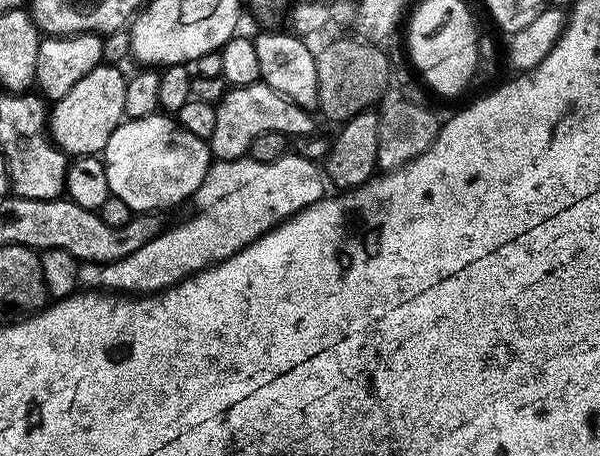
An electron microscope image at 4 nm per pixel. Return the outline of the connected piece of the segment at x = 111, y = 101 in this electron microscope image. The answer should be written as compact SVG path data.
M102 63L90 74L79 79L63 99L52 102L47 113L47 129L54 145L70 156L96 156L102 154L107 140L124 120L125 93L128 78L121 67Z

